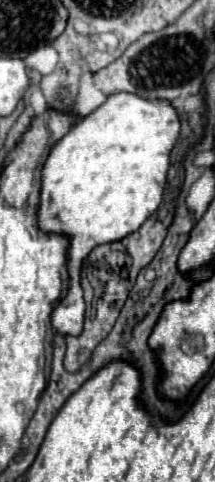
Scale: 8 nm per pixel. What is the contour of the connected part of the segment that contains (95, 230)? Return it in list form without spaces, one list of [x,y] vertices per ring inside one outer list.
[[[130,92],[110,94],[108,100],[94,110],[90,116],[82,118],[72,130],[56,142],[46,166],[42,168],[42,192],[38,226],[44,232],[58,232],[70,238],[68,248],[68,270],[70,286],[66,298],[52,312],[52,328],[62,336],[80,336],[84,324],[84,298],[80,288],[80,264],[96,244],[122,240],[130,232],[136,232],[144,220],[148,220],[160,206],[164,186],[170,170],[170,152],[178,142],[178,112],[170,100],[148,100]]]

